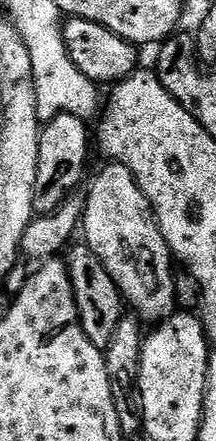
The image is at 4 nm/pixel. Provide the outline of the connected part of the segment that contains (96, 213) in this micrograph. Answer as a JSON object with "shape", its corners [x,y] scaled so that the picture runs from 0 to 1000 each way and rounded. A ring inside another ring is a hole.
{"shape":[[[491,370],[491,376],[435,401],[417,420],[417,438],[394,440],[398,485],[380,490],[375,526],[398,526],[389,551],[481,596],[500,624],[565,658],[569,676],[657,719],[731,732],[810,707],[806,692],[806,601],[796,576],[759,533],[731,512],[731,497],[713,490],[713,474],[667,442],[667,433],[630,415],[611,388],[593,379],[542,370]]]}

